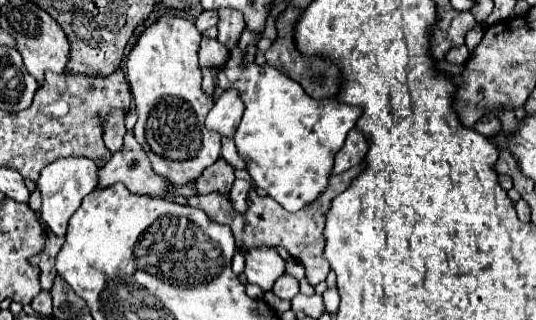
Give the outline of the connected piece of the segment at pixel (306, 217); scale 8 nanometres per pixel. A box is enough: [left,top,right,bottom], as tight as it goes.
[187,161,365,285]

